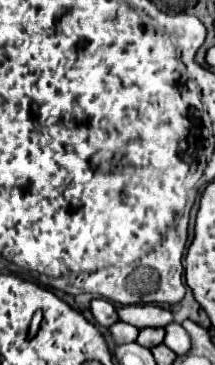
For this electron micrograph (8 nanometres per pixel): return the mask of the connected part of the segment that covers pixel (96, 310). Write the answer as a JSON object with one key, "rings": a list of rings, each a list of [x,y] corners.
{"rings":[[[94,298],[94,300],[90,302],[90,310],[92,310],[96,322],[102,324],[102,326],[106,326],[106,328],[108,328],[110,324],[114,324],[114,320],[118,320],[114,304],[110,304],[110,302],[104,300],[104,298]]]}

